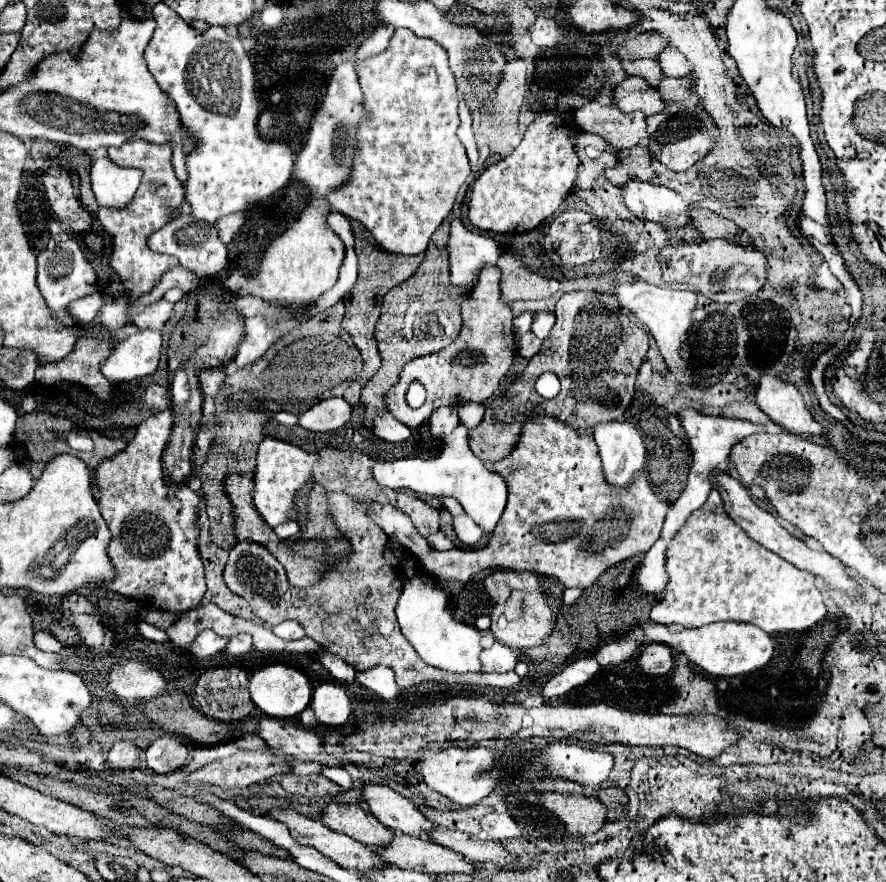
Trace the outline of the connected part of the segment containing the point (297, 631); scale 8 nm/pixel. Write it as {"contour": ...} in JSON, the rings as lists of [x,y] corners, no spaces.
{"contour":[[[293,620],[291,622],[283,622],[281,626],[275,626],[273,632],[279,638],[285,638],[285,640],[301,640],[301,638],[305,638],[305,630]]]}

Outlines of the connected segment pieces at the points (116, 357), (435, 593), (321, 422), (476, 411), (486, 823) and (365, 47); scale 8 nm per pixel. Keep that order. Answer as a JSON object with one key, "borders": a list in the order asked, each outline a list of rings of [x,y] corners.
{"borders":[[[[139,330],[129,338],[117,342],[109,360],[101,366],[101,372],[115,382],[129,382],[155,372],[159,364],[161,332]]],[[[415,576],[405,582],[395,612],[403,636],[411,642],[411,646],[423,662],[447,672],[481,672],[481,632],[473,626],[453,620],[443,590],[435,586],[435,582],[429,576]]],[[[327,398],[299,416],[299,426],[309,432],[329,432],[347,422],[351,406],[343,398]]],[[[465,402],[463,406],[459,406],[459,420],[461,420],[467,428],[475,428],[475,426],[483,420],[483,412],[485,412],[485,406],[483,406],[483,404]]],[[[491,812],[491,814],[487,814],[487,816],[481,820],[481,826],[483,826],[483,830],[485,830],[495,842],[521,838],[521,834],[523,834],[521,826],[519,826],[511,816],[501,814],[501,812]]],[[[379,26],[373,32],[373,36],[367,42],[363,42],[361,48],[357,50],[357,60],[363,60],[363,58],[367,58],[371,54],[377,54],[377,52],[383,52],[387,48],[389,38],[393,36],[393,32],[395,32],[393,26]]]]}

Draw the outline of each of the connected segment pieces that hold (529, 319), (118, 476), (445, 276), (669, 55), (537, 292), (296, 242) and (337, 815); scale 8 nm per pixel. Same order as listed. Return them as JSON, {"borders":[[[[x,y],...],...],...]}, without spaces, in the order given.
{"borders":[[[[527,311],[517,316],[513,321],[513,331],[516,336],[522,336],[530,331],[533,323],[533,312]]],[[[171,408],[163,412],[151,414],[147,420],[143,420],[137,426],[135,438],[129,442],[129,446],[113,456],[101,462],[97,468],[97,484],[101,488],[99,496],[99,510],[113,534],[113,540],[109,542],[109,558],[113,560],[117,568],[117,578],[107,588],[135,598],[151,608],[169,610],[169,612],[185,612],[201,604],[205,594],[205,578],[203,578],[203,564],[197,556],[197,506],[201,500],[201,492],[191,490],[187,484],[179,486],[173,500],[167,500],[167,482],[161,472],[161,454],[169,442],[169,434],[173,428],[173,412]]],[[[453,208],[449,218],[445,218],[441,228],[433,234],[433,240],[425,250],[425,260],[417,268],[417,272],[409,280],[391,288],[383,298],[383,312],[375,326],[375,340],[383,362],[377,374],[361,390],[361,404],[365,406],[365,418],[363,418],[365,430],[373,432],[373,420],[379,414],[389,412],[385,394],[389,392],[389,388],[397,384],[401,368],[417,356],[439,352],[459,336],[461,330],[459,304],[461,298],[465,298],[467,290],[453,288],[453,284],[449,284],[449,264],[447,264],[449,260],[445,256],[445,244],[447,244],[447,228],[451,218],[461,218],[461,210]]],[[[665,48],[659,54],[659,62],[661,62],[661,68],[667,72],[667,76],[683,78],[683,76],[689,76],[689,72],[693,70],[693,64],[673,48]]],[[[513,250],[501,252],[497,266],[503,272],[501,296],[507,302],[541,300],[541,298],[549,298],[559,292],[561,284],[557,280],[547,278],[541,272],[529,270],[523,262],[523,256]]],[[[311,200],[303,214],[289,227],[287,232],[277,236],[259,268],[253,274],[245,274],[235,268],[229,270],[223,278],[223,286],[237,294],[253,294],[269,302],[289,304],[289,306],[305,306],[329,290],[337,282],[339,268],[345,260],[345,244],[341,238],[327,226],[327,216],[331,214],[331,206],[327,200]]],[[[331,802],[323,810],[321,822],[371,848],[387,848],[387,844],[393,840],[393,830],[383,826],[371,812],[357,804],[341,806]]]]}

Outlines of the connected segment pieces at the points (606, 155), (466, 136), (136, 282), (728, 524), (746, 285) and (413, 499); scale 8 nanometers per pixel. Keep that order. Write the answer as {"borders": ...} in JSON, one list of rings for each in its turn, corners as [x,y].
{"borders":[[[[583,132],[575,140],[575,148],[579,154],[579,174],[577,174],[577,186],[589,188],[599,174],[603,174],[607,168],[615,168],[621,158],[617,156],[617,150],[611,144],[605,144],[601,136]]],[[[463,96],[459,97],[458,112],[460,124],[457,130],[457,136],[461,140],[461,144],[465,146],[465,150],[467,150],[467,158],[471,162],[471,166],[475,166],[479,154],[477,154],[477,146],[475,146],[475,138],[473,138],[471,112]]],[[[129,140],[129,144],[123,144],[123,148],[109,148],[109,158],[113,164],[119,164],[123,168],[143,170],[141,186],[125,210],[109,210],[101,206],[97,212],[103,230],[113,238],[111,268],[115,270],[115,274],[123,284],[123,294],[103,304],[97,314],[97,320],[101,326],[105,326],[105,330],[119,330],[129,322],[129,306],[137,302],[143,294],[151,292],[165,272],[179,266],[177,258],[153,252],[147,240],[149,240],[149,232],[153,234],[155,230],[165,226],[171,220],[171,214],[177,208],[181,208],[181,204],[185,202],[185,188],[173,172],[169,144],[159,146],[159,144],[149,144],[145,140]]],[[[715,486],[705,506],[693,512],[693,516],[689,518],[689,524],[669,544],[667,574],[669,574],[669,584],[663,590],[661,600],[651,610],[651,620],[665,626],[677,624],[681,628],[701,628],[713,622],[735,620],[735,622],[751,622],[769,634],[779,634],[789,630],[795,630],[795,632],[809,630],[827,614],[823,596],[815,588],[815,576],[807,570],[795,568],[793,564],[785,562],[781,556],[769,552],[753,538],[749,538],[747,532],[739,528],[725,512],[723,498],[719,496]]],[[[703,240],[701,244],[679,244],[663,248],[661,270],[663,270],[663,280],[669,284],[691,284],[709,300],[731,304],[751,294],[757,294],[763,288],[763,284],[767,282],[767,256],[757,248],[741,246],[735,240]]],[[[409,492],[399,494],[397,508],[401,508],[401,512],[405,512],[413,520],[413,524],[421,536],[427,538],[429,534],[439,530],[439,510],[431,508],[429,504],[425,504],[417,496],[413,496]]]]}

